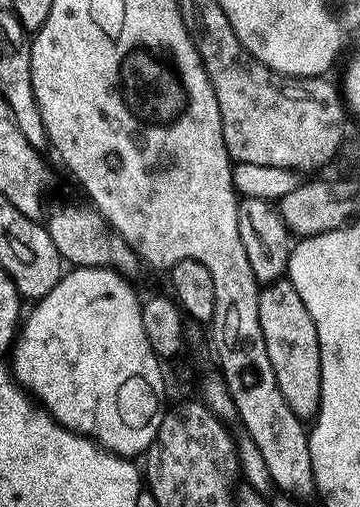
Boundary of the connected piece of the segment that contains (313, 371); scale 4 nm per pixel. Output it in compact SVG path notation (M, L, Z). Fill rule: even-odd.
M287 279L263 286L258 299L258 323L262 323L262 339L266 339L266 355L274 366L274 379L278 379L278 391L290 406L290 411L301 419L315 418L322 395L322 359L318 331L306 303L302 303L298 291Z

